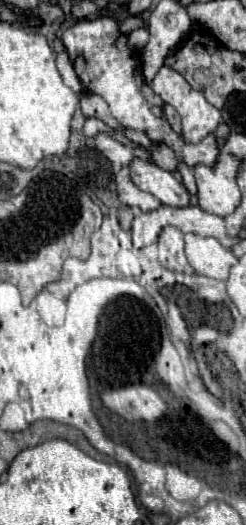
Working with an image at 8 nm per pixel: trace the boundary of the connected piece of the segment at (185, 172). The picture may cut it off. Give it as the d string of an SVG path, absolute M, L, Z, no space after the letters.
M180 162L180 164L178 164L178 172L182 174L182 182L184 182L184 186L188 188L188 192L190 192L190 194L196 194L198 188L196 188L196 182L194 182L194 172L192 172L192 168L188 168L184 162Z

